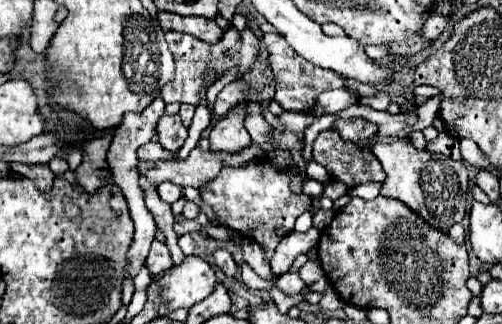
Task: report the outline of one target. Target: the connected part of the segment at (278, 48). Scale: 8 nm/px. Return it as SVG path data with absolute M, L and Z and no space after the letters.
M267 33L263 35L263 43L267 45L269 51L269 63L271 69L275 73L277 79L277 93L275 93L275 101L285 109L285 111L307 111L307 107L315 105L315 99L329 89L345 89L345 79L339 77L333 71L323 71L311 65L309 61L305 61L301 55L297 55L289 43L283 39L283 35L279 33Z

